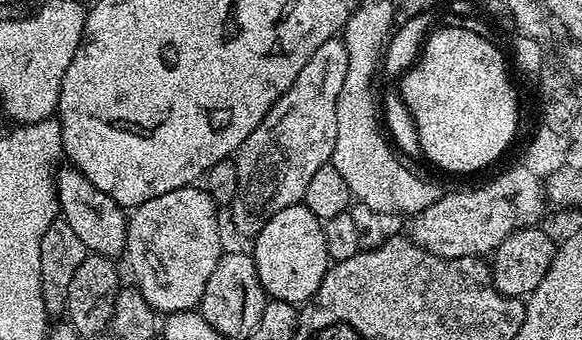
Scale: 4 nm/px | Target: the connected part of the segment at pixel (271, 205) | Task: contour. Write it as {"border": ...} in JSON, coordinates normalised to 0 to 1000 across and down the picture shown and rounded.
{"border":[[[584,109],[548,129],[541,165],[521,188],[507,247],[479,282],[452,353],[405,444],[411,553],[392,597],[393,641],[423,706],[433,706],[486,612],[522,585],[534,518],[569,476],[579,421],[579,285],[596,224],[596,141]]]}

